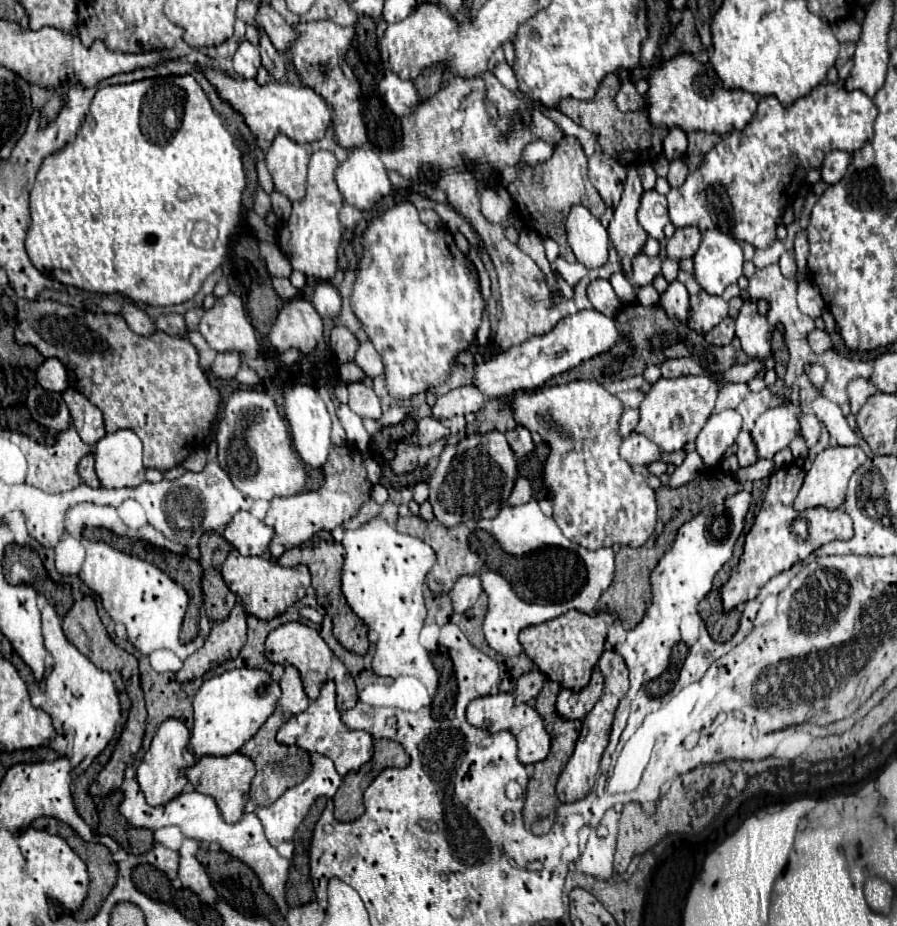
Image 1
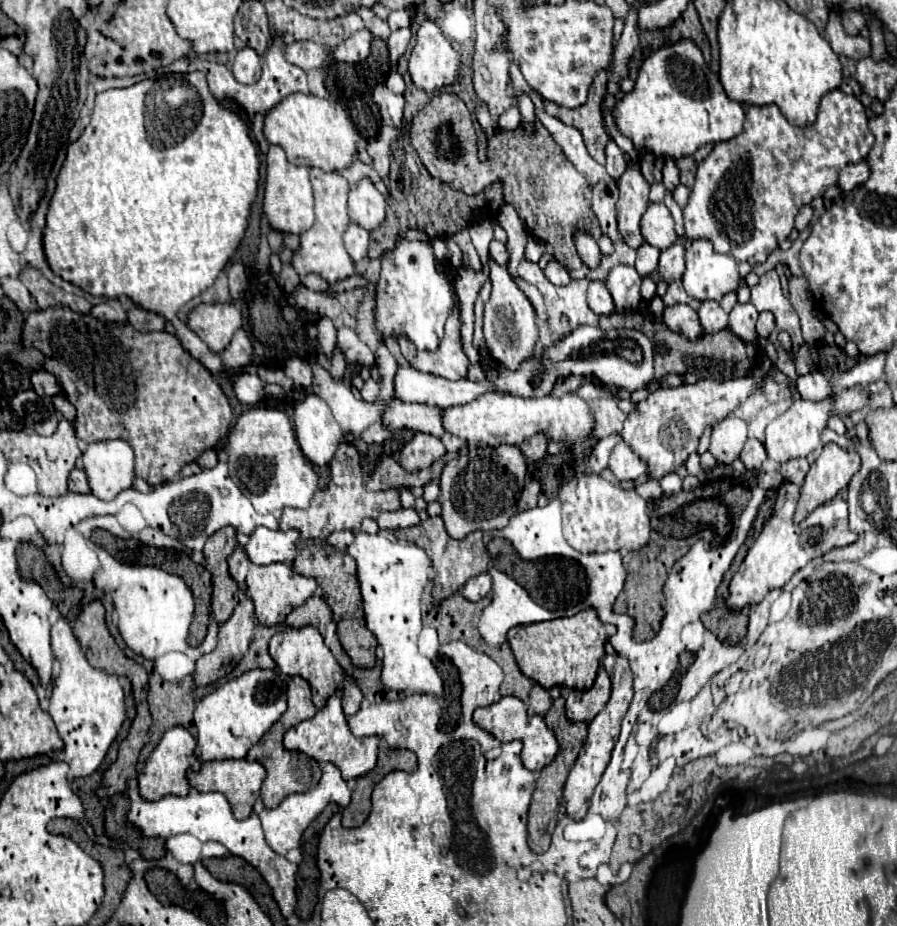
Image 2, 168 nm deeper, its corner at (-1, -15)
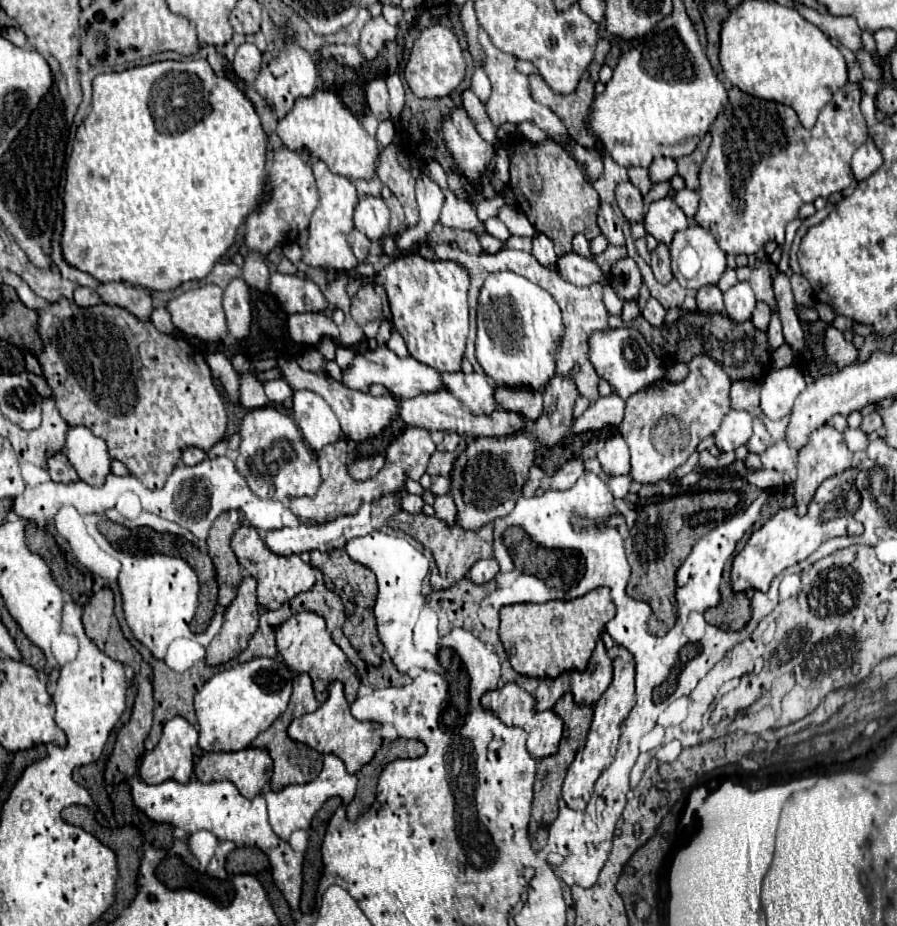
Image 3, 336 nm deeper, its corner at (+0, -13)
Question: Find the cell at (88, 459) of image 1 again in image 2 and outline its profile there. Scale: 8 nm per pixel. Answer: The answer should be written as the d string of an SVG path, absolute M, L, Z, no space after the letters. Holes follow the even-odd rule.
M80 462L74 466L74 470L68 476L68 490L80 492L80 494L90 494L90 486L88 486L88 480L86 480L86 474L84 474L84 468Z

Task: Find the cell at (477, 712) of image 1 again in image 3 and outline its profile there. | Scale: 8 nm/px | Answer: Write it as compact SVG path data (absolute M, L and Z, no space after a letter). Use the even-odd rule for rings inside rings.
M509 682L497 690L491 690L481 698L481 706L485 710L493 712L505 726L519 726L529 734L527 750L533 758L547 758L557 750L557 744L561 740L561 734L563 734L563 722L551 710L535 712L533 704L535 704L535 698L531 694L527 694L525 690L521 690L515 682Z

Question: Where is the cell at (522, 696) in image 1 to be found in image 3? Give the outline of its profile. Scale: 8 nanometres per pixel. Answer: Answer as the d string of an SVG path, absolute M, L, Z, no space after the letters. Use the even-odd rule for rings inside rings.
M567 672L559 675L555 679L545 678L539 681L537 690L535 690L535 710L537 712L543 712L543 710L551 710L553 704L556 704L557 700L563 696L563 694L569 692L569 675Z

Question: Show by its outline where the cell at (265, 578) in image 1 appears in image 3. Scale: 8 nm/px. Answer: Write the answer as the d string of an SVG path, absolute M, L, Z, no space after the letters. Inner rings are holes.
M243 524L237 530L237 534L231 540L231 548L233 548L239 564L245 568L243 572L247 572L249 576L253 576L257 580L257 602L265 610L277 610L281 604L285 604L293 596L311 590L315 584L317 570L313 566L303 562L303 558L297 554L293 554L289 558L281 558L281 556L273 554L271 550L265 550L263 538L249 524Z

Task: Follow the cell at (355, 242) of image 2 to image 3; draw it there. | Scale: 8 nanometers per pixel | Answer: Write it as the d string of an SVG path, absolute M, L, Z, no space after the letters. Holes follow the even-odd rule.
M353 230L353 232L349 234L349 246L351 246L351 250L353 250L355 258L357 258L359 262L363 262L363 260L367 258L367 252L369 252L371 240L369 240L369 238L367 238L363 232Z

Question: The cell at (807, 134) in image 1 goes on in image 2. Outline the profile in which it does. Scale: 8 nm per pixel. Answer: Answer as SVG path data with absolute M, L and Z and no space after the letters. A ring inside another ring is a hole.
M842 90L828 92L818 110L816 124L808 128L792 126L778 106L748 106L744 130L724 142L718 142L714 150L698 166L696 184L692 188L688 206L684 208L684 228L690 240L710 240L716 252L732 252L736 262L762 264L772 250L778 248L780 240L788 238L794 228L794 218L804 204L824 196L824 192L838 182L838 172L848 164L864 160L874 144L874 136L866 122L866 112L856 96L844 94Z

